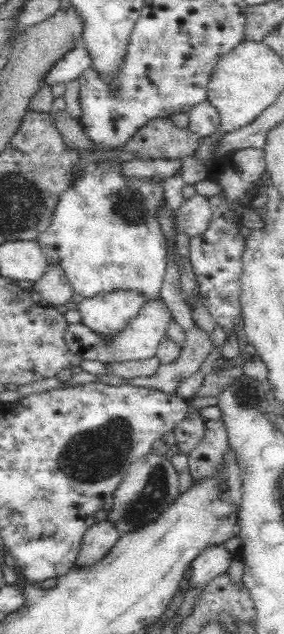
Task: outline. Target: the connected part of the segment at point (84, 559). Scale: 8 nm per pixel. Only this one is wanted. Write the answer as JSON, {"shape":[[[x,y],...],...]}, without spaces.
{"shape":[[[109,519],[93,523],[85,532],[81,552],[76,558],[76,566],[89,566],[101,560],[119,541],[122,534]]]}

